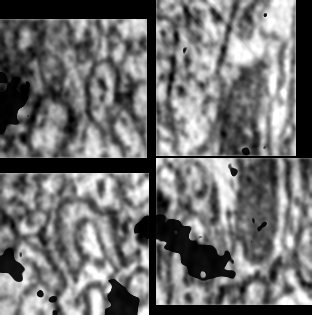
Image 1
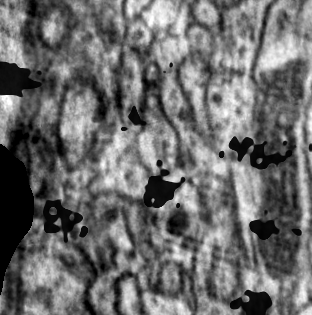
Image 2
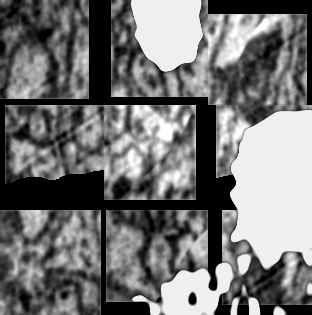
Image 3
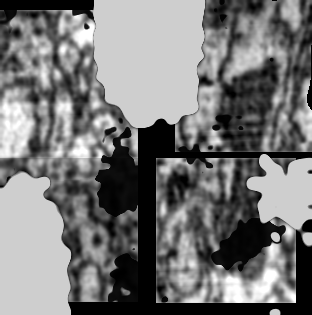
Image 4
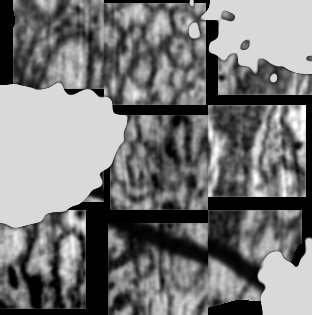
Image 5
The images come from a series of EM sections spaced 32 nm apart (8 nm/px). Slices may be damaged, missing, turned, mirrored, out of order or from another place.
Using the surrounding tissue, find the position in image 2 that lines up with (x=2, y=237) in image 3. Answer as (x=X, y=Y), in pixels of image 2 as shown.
(x=46, y=165)

